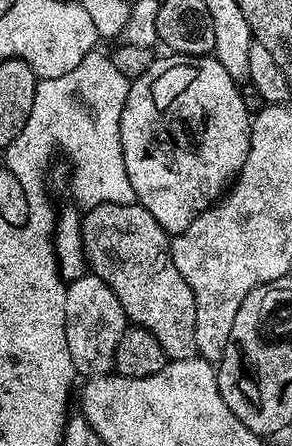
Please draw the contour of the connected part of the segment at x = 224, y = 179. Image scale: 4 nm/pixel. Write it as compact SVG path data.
M165 53L162 59L161 56L154 58L147 73L143 73L143 77L130 82L121 118L123 165L127 165L127 177L131 181L131 189L135 189L136 202L145 207L147 213L151 213L151 217L155 217L155 221L159 221L159 225L164 231L170 233L186 231L191 225L191 221L195 221L197 215L213 206L222 195L226 194L227 188L243 169L243 161L247 161L247 153L249 152L251 116L244 104L242 88L237 87L240 87L238 80L233 79L231 73L227 73L227 69L223 69L223 65L213 55L175 55L172 53Z

